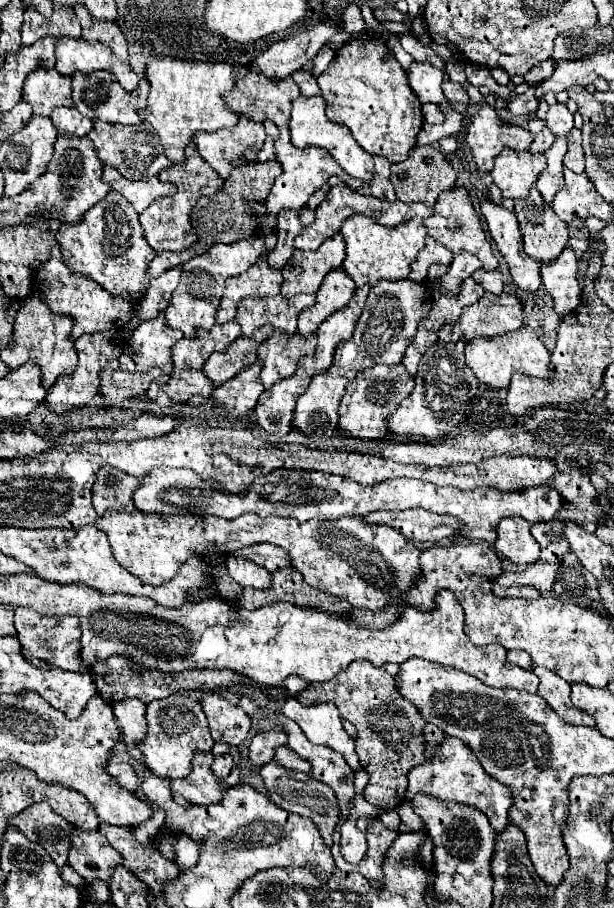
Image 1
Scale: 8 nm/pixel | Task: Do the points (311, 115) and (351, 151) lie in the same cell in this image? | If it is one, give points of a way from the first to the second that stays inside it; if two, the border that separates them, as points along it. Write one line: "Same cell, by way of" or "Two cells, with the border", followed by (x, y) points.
Same cell, by way of (353, 149)

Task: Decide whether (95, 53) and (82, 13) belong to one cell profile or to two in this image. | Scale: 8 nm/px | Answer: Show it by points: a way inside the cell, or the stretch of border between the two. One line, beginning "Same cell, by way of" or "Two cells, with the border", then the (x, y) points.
Two cells, with the border (81, 37), (87, 40), (87, 42), (108, 44), (121, 62), (128, 63)

